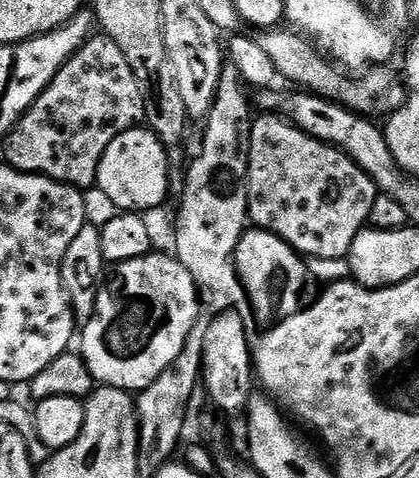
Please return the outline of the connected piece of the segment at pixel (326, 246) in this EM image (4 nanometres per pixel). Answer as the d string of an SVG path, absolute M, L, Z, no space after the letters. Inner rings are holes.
M261 115L250 124L247 152L249 175L245 186L249 192L249 221L258 230L274 233L306 258L318 257L321 261L348 258L351 243L366 228L371 207L379 196L376 183L346 153L296 129L281 115Z

